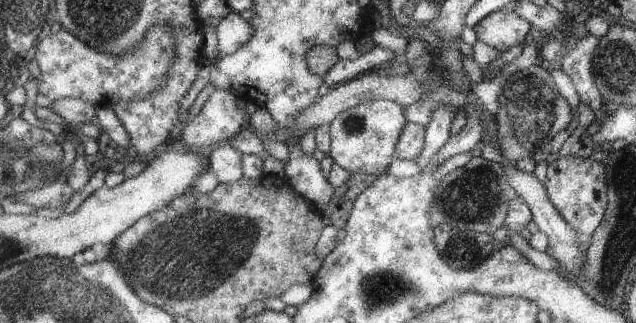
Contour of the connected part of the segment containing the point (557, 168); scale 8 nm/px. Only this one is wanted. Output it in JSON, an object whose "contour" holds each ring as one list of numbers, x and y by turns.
{"contour":[[574,156,574,160,554,160,547,164,543,182,552,204,558,208,562,218,578,233,593,235,609,206,609,181,606,180,606,164,589,158]]}

